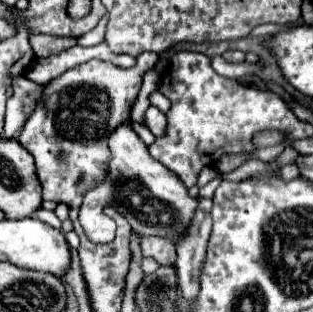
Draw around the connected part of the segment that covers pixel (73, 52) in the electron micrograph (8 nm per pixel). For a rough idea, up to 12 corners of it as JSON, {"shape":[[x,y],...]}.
{"shape":[[74,46],[56,56],[36,58],[26,72],[34,82],[50,82],[72,66],[103,60],[134,66],[127,54],[98,46]]}

